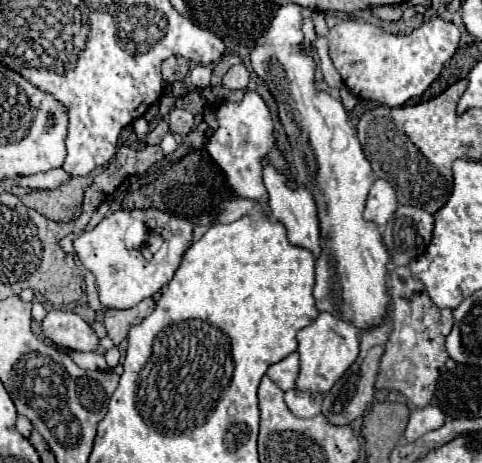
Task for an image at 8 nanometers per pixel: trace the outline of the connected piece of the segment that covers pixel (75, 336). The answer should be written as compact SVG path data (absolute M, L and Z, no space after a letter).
M51 309L43 319L43 333L61 347L75 351L95 351L99 347L99 339L95 331L71 311Z

